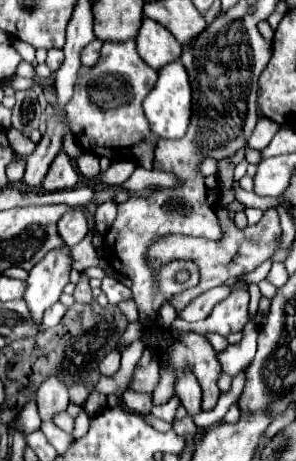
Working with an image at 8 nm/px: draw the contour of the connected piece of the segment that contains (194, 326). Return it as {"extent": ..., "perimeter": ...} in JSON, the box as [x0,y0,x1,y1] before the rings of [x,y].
{"extent":[172,285,250,337],"perimeter":[[[238,285],[228,299],[224,299],[212,309],[212,313],[206,319],[196,323],[186,323],[178,319],[176,323],[172,323],[172,331],[176,335],[182,331],[196,331],[200,335],[218,333],[222,337],[228,337],[230,333],[242,331],[242,327],[248,323],[248,301],[250,301],[250,295],[246,287]]]}

